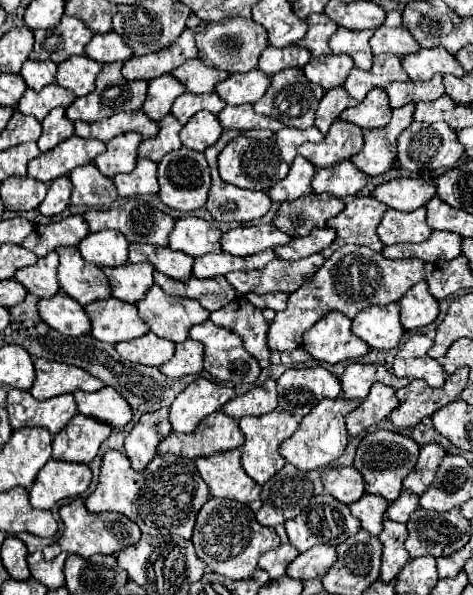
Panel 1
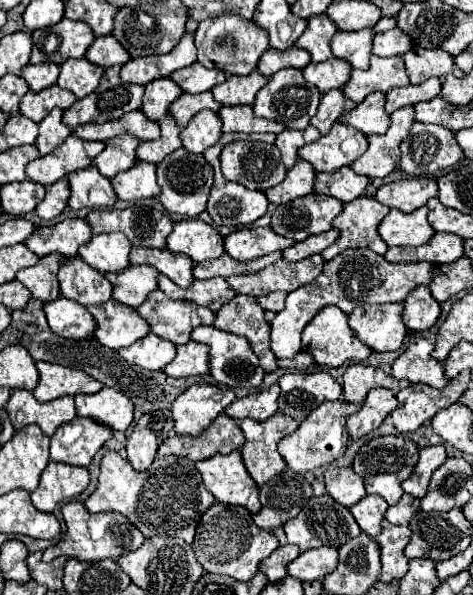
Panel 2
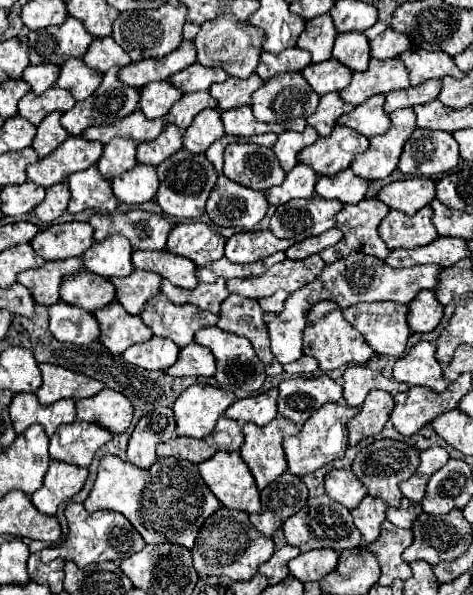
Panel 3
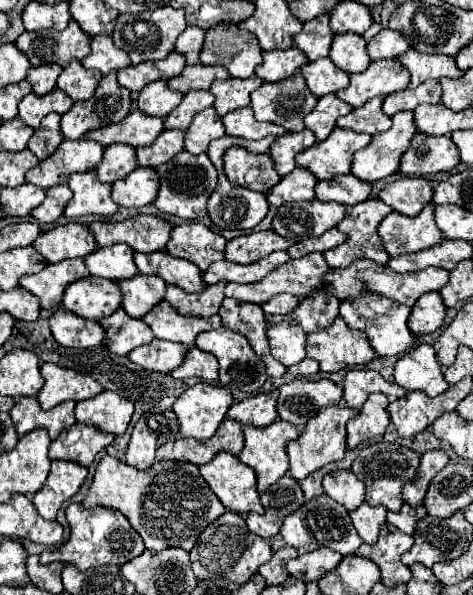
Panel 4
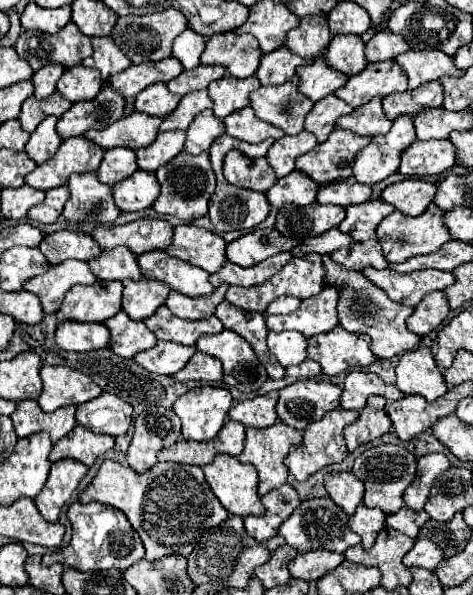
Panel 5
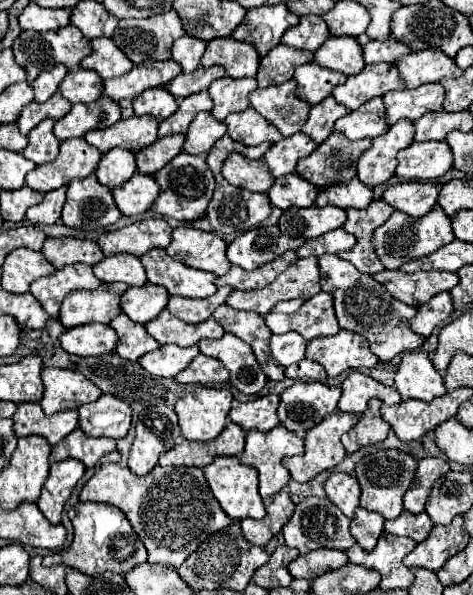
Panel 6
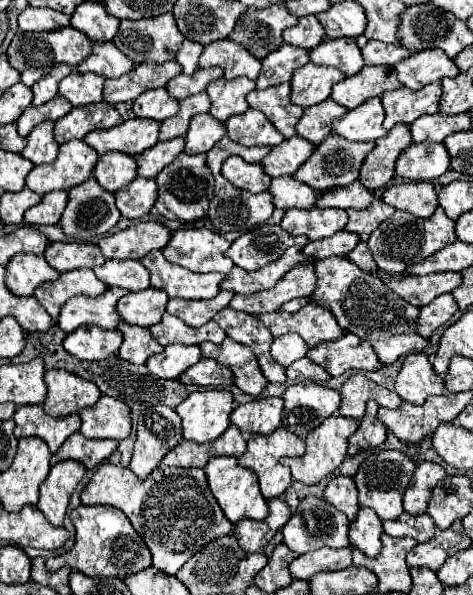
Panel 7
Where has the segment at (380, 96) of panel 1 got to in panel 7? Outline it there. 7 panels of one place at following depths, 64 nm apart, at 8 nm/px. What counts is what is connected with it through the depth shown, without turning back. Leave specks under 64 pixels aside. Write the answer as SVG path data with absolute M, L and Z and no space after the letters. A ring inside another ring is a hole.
M380 98L366 100L354 110L348 110L342 118L332 122L332 130L352 142L374 142L386 136L382 126L384 120L384 106Z

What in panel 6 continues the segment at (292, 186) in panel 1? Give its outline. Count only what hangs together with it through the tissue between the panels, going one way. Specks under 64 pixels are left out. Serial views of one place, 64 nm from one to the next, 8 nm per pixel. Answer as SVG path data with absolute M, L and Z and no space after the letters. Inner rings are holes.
M288 174L282 176L274 182L274 186L268 190L268 198L272 206L278 206L282 210L290 208L290 206L298 206L298 208L308 208L314 204L318 194L318 188L314 184L310 184L308 180L304 180L302 176Z

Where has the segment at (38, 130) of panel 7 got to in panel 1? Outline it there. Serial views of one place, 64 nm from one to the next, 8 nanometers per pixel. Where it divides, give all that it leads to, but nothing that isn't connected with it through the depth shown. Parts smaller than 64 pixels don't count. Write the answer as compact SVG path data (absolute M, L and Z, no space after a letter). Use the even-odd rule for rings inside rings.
M54 108L44 120L42 120L42 136L38 140L38 148L42 152L52 150L58 146L64 138L70 138L74 134L74 124L66 118L64 108Z

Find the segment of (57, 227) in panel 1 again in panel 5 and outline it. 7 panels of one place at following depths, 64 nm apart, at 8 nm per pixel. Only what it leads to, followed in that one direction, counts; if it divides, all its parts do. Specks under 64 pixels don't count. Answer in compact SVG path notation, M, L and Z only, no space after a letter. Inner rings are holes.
M58 230L40 242L40 252L46 256L50 264L60 264L66 258L74 260L92 260L100 256L100 246L90 234L80 230Z

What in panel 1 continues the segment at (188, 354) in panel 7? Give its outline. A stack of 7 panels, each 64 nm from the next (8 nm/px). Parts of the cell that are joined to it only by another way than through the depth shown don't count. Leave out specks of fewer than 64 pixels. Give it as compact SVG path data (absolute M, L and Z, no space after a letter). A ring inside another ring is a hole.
M146 332L136 340L114 344L114 348L118 350L123 360L146 364L146 366L162 366L174 354L174 342L158 338L154 332Z

